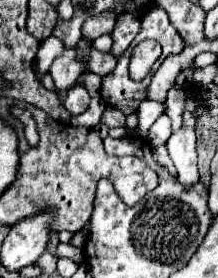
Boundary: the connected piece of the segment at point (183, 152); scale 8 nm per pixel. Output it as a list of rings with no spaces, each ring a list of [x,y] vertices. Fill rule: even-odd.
[[[187,97],[187,111],[183,115],[185,123],[183,129],[173,131],[173,135],[167,141],[167,151],[177,167],[179,183],[183,187],[199,183],[199,171],[197,171],[197,151],[195,151],[195,119],[193,111],[201,103],[201,99]]]

